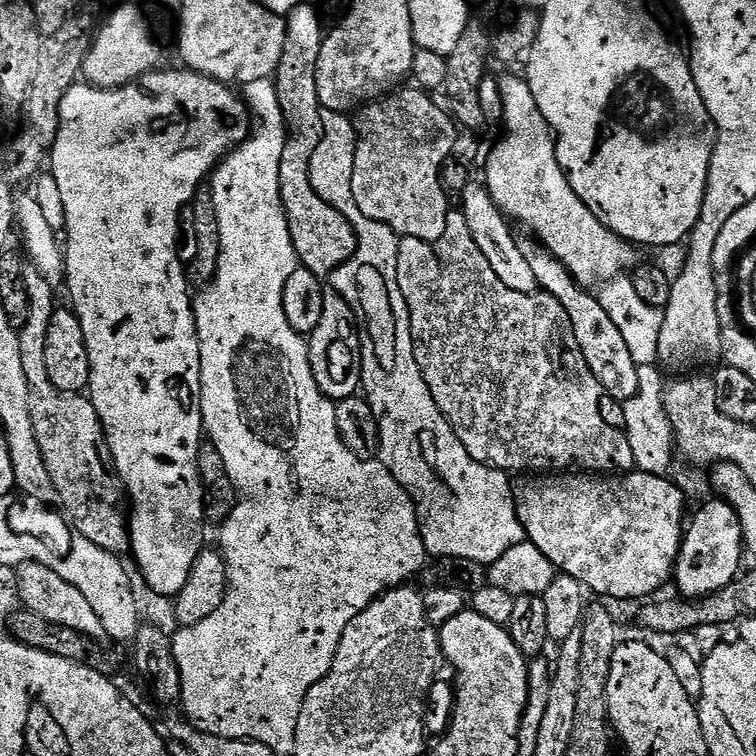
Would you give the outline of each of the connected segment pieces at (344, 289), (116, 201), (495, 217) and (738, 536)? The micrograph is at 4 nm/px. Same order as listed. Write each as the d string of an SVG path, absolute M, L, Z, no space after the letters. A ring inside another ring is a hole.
M355 255L333 270L330 277L331 287L346 298L357 321L362 322L367 340L360 345L360 382L363 399L374 410L378 422L378 459L412 495L420 537L429 557L474 558L474 562L490 565L502 558L510 546L526 540L512 497L512 480L509 473L470 458L427 388L404 388L408 384L404 367L415 361L412 308L406 295L398 290L398 276L388 276L384 270L378 276L376 268L384 262L388 260L368 260L362 264Z
M155 70L141 77L136 83L124 88L100 89L93 88L87 82L76 82L61 100L60 119L84 120L88 128L96 127L100 140L104 143L104 156L96 161L88 160L81 166L80 172L63 172L56 168L52 172L52 180L56 183L56 192L60 195L60 204L64 207L64 224L68 227L68 244L63 249L64 275L70 307L82 322L82 334L86 337L86 354L90 354L90 378L86 389L94 410L98 410L98 418L104 427L108 445L114 458L116 472L126 489L130 501L130 549L134 561L145 576L150 588L158 594L175 598L186 584L190 570L202 550L200 539L204 536L204 483L200 481L200 445L205 439L204 419L200 409L200 347L196 333L196 314L194 311L194 296L186 275L185 265L180 264L180 256L176 253L176 235L180 232L180 211L191 205L195 194L205 183L204 175L211 173L229 152L240 147L250 135L250 113L248 105L242 99L239 91L229 85L209 76L203 76L191 70L180 72L162 72Z
M468 183L466 190L462 193L463 200L462 211L466 218L471 243L476 244L478 250L482 250L482 254L486 254L486 262L490 262L494 274L498 274L502 286L510 286L510 290L519 292L533 293L537 291L538 285L534 278L534 270L530 270L530 262L526 262L526 258L522 258L520 240L512 233L513 225L508 217L500 211L487 187L483 183Z
M713 498L696 513L691 513L684 529L684 541L680 544L680 558L676 562L674 585L685 600L699 600L702 596L712 596L718 590L741 575L740 559L746 556L742 526L738 512L729 501Z

